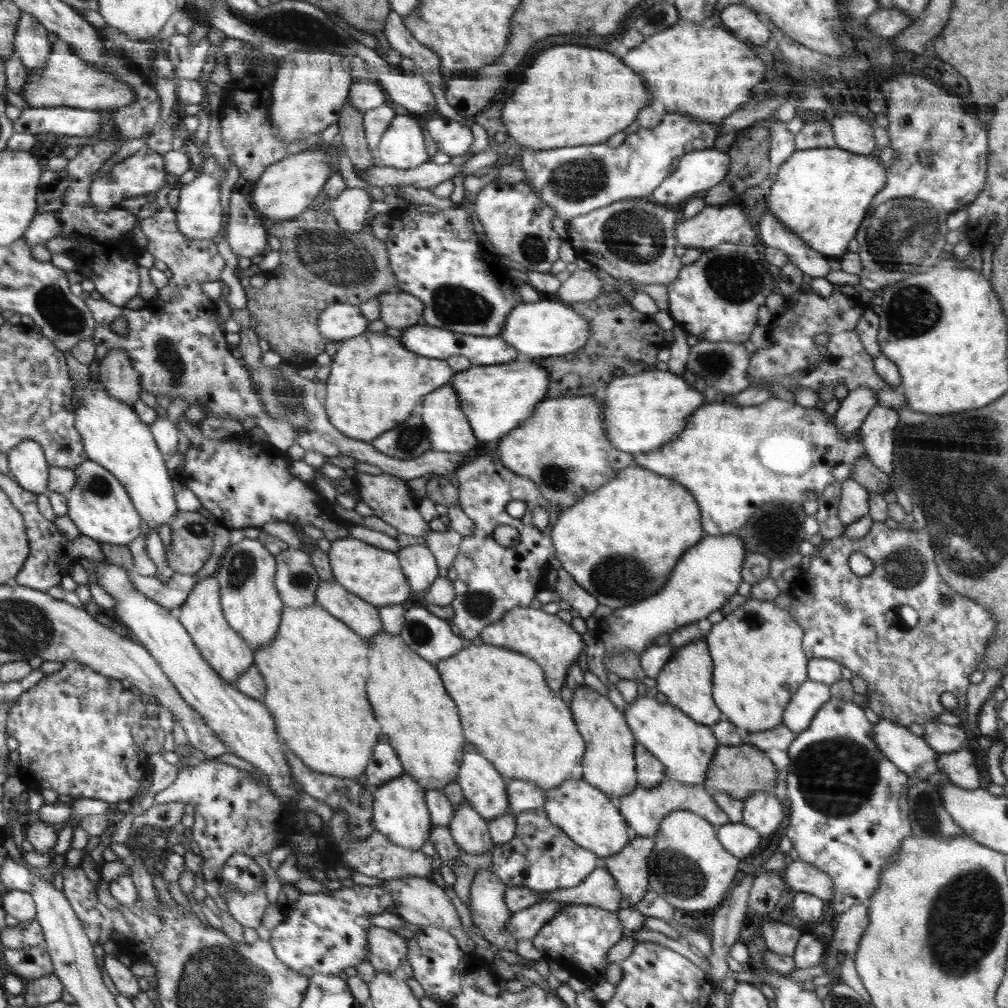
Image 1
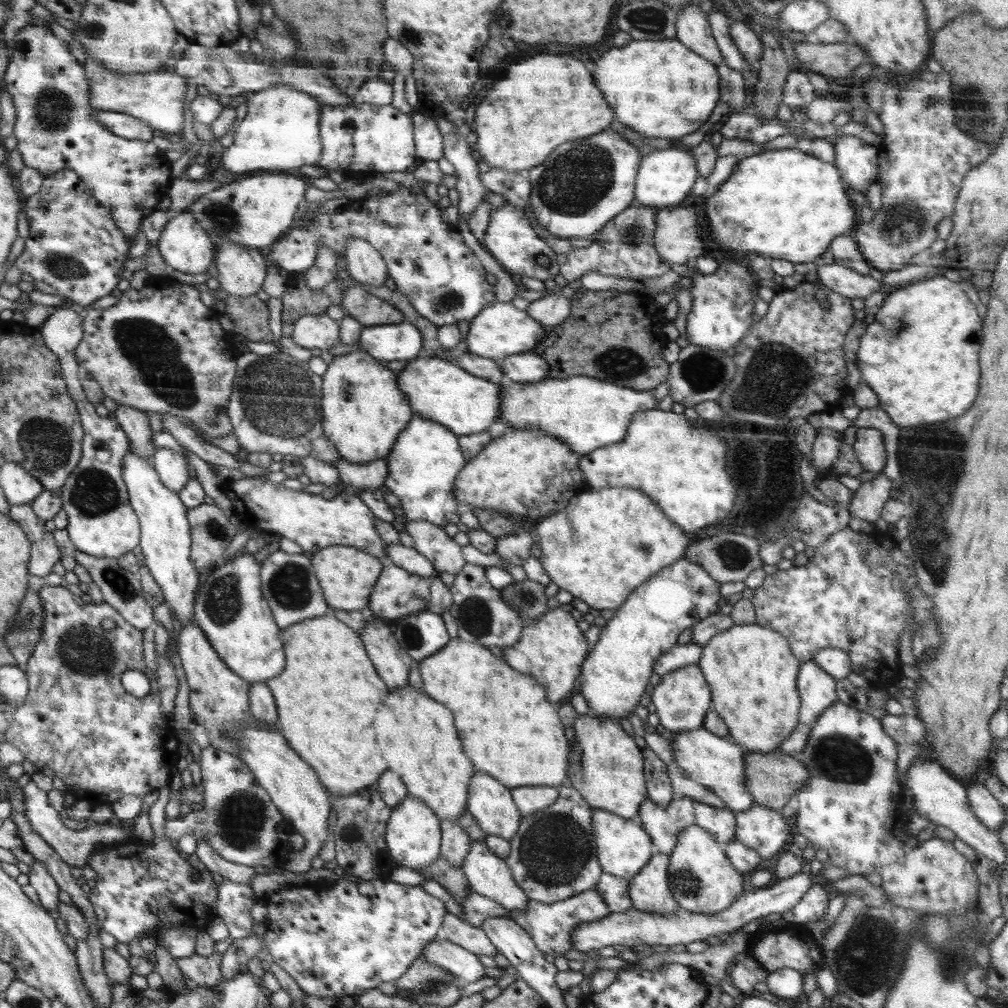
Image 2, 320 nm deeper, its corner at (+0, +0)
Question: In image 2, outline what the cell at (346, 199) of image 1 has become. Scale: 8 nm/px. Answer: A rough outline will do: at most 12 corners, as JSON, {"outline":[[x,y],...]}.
{"outline":[[366,238],[346,243],[342,272],[368,286],[389,277]]}

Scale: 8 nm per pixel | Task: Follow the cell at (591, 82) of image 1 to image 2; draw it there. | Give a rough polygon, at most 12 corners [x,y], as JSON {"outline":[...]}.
{"outline":[[572,56],[512,64],[478,104],[484,167],[528,170],[614,120]]}

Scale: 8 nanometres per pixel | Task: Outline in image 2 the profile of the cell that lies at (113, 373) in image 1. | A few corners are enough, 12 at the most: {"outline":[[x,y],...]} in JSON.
{"outline":[[118,405],[116,421],[128,452],[152,461],[157,448],[147,413]]}

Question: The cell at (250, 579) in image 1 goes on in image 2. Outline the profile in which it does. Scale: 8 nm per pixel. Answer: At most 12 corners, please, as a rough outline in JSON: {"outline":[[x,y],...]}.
{"outline":[[243,552],[207,573],[197,625],[238,676],[273,679],[284,638]]}

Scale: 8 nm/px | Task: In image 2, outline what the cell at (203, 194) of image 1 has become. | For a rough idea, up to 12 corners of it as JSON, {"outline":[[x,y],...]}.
{"outline":[[187,208],[164,225],[157,247],[171,269],[205,273],[208,231]]}

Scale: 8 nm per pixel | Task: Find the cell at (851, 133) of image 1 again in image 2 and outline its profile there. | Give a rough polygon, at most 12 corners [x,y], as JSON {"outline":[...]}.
{"outline":[[841,132],[835,166],[845,186],[868,190],[878,178],[876,146]]}

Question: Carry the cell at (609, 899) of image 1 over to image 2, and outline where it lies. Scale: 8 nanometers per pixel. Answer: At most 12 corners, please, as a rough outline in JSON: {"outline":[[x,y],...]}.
{"outline":[[605,870],[595,888],[612,912],[633,907],[629,881]]}

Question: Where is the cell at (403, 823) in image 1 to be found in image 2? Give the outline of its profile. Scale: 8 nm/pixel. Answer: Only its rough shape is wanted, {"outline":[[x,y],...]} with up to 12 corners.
{"outline":[[407,794],[391,809],[390,859],[412,870],[440,854],[440,820]]}

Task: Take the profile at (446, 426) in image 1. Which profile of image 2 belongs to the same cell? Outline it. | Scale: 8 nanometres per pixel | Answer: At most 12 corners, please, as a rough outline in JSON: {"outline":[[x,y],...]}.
{"outline":[[416,415],[383,488],[407,520],[460,521],[460,437]]}

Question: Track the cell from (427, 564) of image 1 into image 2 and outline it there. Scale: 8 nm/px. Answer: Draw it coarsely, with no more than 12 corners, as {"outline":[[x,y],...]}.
{"outline":[[386,565],[367,616],[393,623],[429,608],[430,579]]}

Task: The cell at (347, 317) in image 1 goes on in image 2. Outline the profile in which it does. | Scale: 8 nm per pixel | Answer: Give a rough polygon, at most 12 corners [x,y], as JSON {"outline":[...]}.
{"outline":[[327,313],[301,317],[292,342],[322,351],[341,343],[340,322]]}

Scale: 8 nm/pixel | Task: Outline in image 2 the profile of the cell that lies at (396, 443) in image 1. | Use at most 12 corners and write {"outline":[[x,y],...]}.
{"outline":[[387,458],[354,464],[331,462],[339,486],[357,491],[382,489]]}

